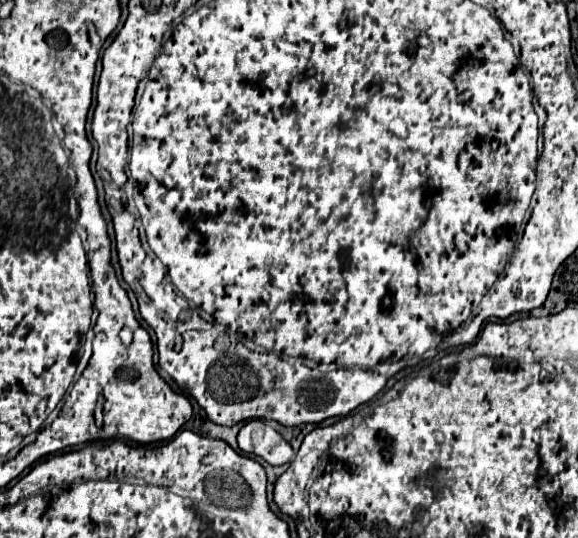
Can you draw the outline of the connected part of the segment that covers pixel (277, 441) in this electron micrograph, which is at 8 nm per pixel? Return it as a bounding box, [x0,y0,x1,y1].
[239,419,293,465]

